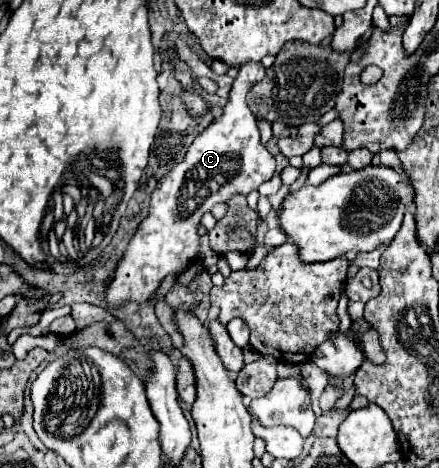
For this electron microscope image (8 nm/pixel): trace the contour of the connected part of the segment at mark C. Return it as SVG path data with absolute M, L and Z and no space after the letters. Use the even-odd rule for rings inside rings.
M249 61L239 69L239 75L231 87L223 115L217 117L201 135L195 137L185 159L165 175L153 195L149 217L139 225L133 241L129 243L123 259L119 261L113 283L107 291L107 301L117 307L125 301L145 303L155 293L165 275L179 271L185 265L197 261L199 235L197 225L215 203L223 203L231 195L247 195L251 189L259 189L275 173L273 155L261 145L259 129L253 113L249 111L245 97L255 83L265 77L261 63Z

